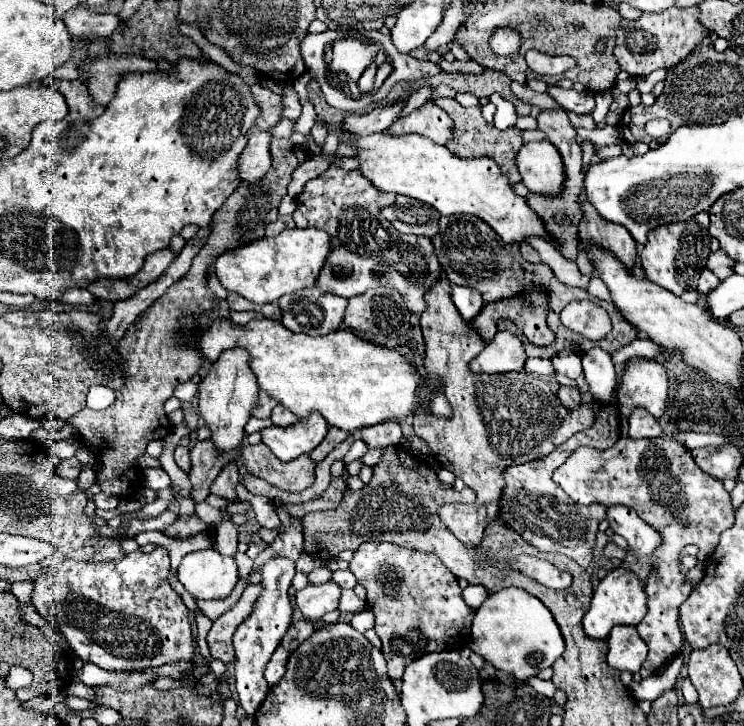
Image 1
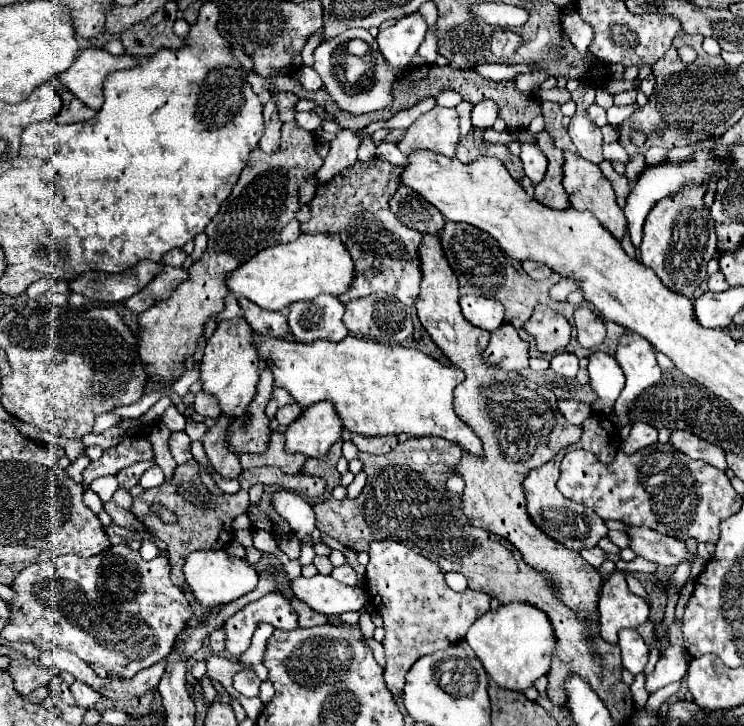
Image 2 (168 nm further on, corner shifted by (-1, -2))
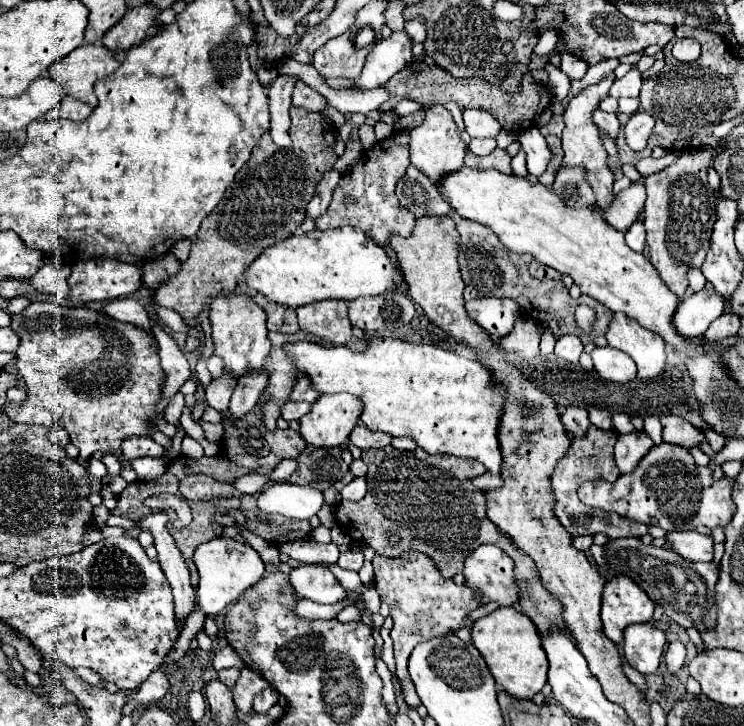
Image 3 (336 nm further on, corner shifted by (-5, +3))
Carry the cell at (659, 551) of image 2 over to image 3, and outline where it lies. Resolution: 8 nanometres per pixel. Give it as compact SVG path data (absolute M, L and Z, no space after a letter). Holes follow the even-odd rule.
M670 531L664 539L674 553L690 561L710 561L714 555L714 541L708 535L700 535L698 531Z

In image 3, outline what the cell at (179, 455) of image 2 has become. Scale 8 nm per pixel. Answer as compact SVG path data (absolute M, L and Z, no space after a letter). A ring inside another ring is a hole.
M36 301L36 303L30 303L22 313L16 313L12 315L12 323L10 323L10 329L18 333L20 337L20 347L18 347L18 353L16 353L16 369L18 369L18 375L22 377L28 393L26 393L26 399L22 401L22 405L16 405L16 403L8 403L6 405L6 415L16 421L16 423L30 423L30 425L44 425L44 427L52 427L54 423L64 427L68 433L70 433L70 439L72 443L80 449L80 459L82 461L88 461L92 457L94 451L112 451L118 461L122 461L122 451L120 451L120 445L124 441L124 437L130 437L130 435L146 435L146 419L154 419L154 425L158 431L162 431L164 435L168 437L174 437L178 427L176 425L170 425L164 421L164 417L160 417L156 413L156 403L160 399L160 385L164 383L164 371L160 367L160 359L158 359L158 349L156 349L156 343L154 343L154 337L146 331L142 331L140 327L134 327L130 323L122 323L122 321L116 321L112 317L108 317L104 311L96 311L96 309L88 309L88 307L64 307L64 305L56 305L56 303L48 303L48 301Z

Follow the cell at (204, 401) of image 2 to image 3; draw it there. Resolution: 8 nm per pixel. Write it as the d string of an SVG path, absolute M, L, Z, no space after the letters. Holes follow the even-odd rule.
M224 371L222 377L212 379L210 385L206 387L208 405L218 411L226 411L234 387L236 387L236 377L232 377L232 373L228 373L228 371Z

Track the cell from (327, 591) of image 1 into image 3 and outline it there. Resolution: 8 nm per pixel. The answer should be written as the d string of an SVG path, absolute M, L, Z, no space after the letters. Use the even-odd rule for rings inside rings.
M302 563L290 571L290 583L300 597L316 603L336 605L348 599L348 591L340 585L340 581L330 573L326 565Z

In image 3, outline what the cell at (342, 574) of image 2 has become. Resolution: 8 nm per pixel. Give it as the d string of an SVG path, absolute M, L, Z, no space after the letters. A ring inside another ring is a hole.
M346 551L346 553L340 553L340 559L338 559L338 565L350 571L360 571L362 563L364 563L362 551Z

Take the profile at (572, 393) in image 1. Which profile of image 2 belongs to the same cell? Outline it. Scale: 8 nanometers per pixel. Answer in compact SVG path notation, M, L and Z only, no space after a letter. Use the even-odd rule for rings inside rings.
M560 400L558 404L562 416L570 422L570 424L576 424L576 426L582 426L582 422L590 416L592 408L588 404L582 404L582 402L576 402L576 400Z

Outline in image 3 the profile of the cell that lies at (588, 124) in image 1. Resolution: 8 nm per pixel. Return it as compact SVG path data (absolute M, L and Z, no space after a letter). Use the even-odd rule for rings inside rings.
M552 63L546 65L546 71L548 71L553 101L556 101L556 96L558 101L562 101L568 95L568 91L570 91L570 79Z

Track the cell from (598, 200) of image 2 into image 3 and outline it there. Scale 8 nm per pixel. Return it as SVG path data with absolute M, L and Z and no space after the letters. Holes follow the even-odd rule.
M608 75L608 79L600 81L598 85L590 85L586 89L582 89L566 107L564 111L564 121L566 121L566 127L564 127L564 133L562 133L562 149L564 149L564 165L580 165L584 167L586 171L586 179L588 179L588 185L592 187L594 195L596 195L596 205L604 211L604 207L610 207L612 201L616 199L614 191L612 191L612 183L614 183L614 175L608 167L608 153L598 137L598 127L592 123L592 111L598 107L598 103L608 95L610 87L614 83L614 75Z

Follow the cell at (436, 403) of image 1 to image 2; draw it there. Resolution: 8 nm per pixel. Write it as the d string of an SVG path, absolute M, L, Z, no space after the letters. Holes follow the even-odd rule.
M254 336L254 338L256 338L254 344L258 348L260 358L272 364L274 384L286 388L302 408L308 408L310 404L316 404L320 400L332 400L338 408L344 428L354 434L362 434L362 436L408 434L414 438L440 436L460 446L462 450L470 452L472 456L484 458L480 438L454 412L454 388L464 380L464 372L460 372L458 368L444 366L432 356L414 348L388 346L388 344L364 340L358 336L346 336L340 342L316 340L312 344L286 342L286 340L270 338L270 336Z

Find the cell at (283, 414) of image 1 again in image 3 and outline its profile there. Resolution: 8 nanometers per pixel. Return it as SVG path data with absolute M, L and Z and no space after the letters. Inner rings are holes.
M288 401L284 407L282 407L282 417L286 421L298 421L302 415L306 415L310 411L310 403L304 403L304 401Z

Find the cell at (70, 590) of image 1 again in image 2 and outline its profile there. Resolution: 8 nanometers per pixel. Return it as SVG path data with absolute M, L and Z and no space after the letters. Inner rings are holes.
M118 544L102 550L96 556L84 558L66 554L48 562L34 562L26 566L12 582L14 598L10 600L10 618L2 636L10 642L30 642L42 652L68 650L86 664L100 664L112 678L132 678L136 672L150 668L166 658L174 646L176 634L192 616L186 594L172 584L170 564L164 556L150 562L142 560L128 544Z

